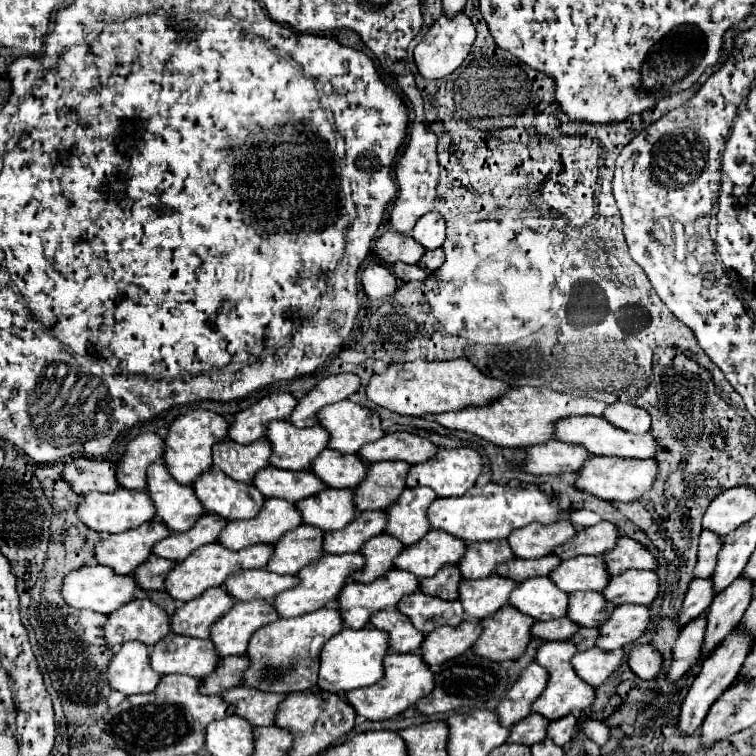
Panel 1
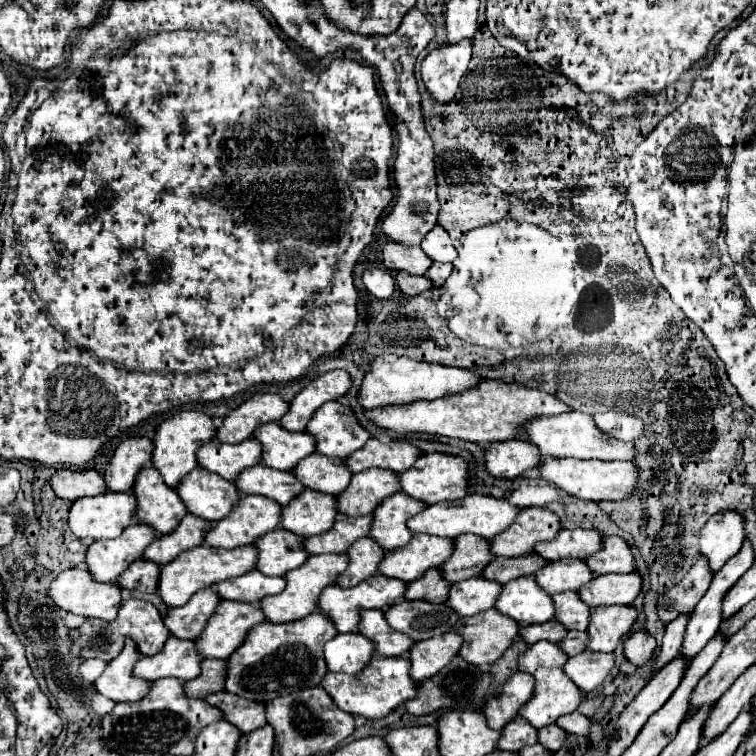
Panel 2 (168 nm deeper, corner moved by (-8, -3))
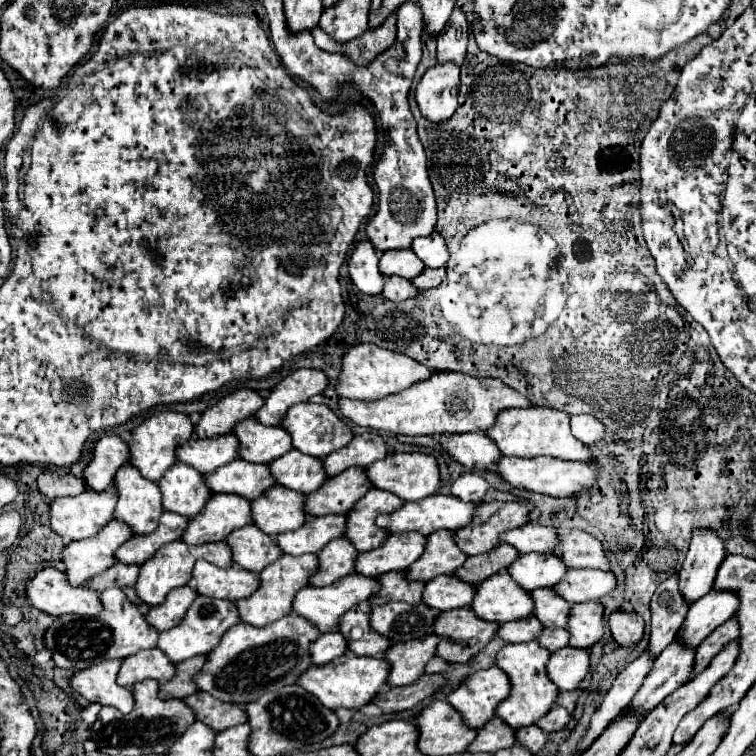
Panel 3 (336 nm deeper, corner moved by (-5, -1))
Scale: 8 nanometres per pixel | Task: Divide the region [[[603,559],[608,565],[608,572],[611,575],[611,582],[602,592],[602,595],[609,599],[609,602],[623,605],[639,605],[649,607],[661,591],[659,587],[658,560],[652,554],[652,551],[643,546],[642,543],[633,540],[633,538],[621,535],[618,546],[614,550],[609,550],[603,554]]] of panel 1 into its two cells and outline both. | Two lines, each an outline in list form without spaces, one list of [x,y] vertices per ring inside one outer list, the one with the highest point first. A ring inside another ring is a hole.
[[[621,535],[618,546],[603,554],[610,575],[627,573],[627,570],[657,571],[659,568],[656,556],[642,543],[633,538]]]
[[[627,570],[627,573],[613,576],[602,592],[609,602],[623,605],[649,607],[661,591],[658,574],[648,570]]]

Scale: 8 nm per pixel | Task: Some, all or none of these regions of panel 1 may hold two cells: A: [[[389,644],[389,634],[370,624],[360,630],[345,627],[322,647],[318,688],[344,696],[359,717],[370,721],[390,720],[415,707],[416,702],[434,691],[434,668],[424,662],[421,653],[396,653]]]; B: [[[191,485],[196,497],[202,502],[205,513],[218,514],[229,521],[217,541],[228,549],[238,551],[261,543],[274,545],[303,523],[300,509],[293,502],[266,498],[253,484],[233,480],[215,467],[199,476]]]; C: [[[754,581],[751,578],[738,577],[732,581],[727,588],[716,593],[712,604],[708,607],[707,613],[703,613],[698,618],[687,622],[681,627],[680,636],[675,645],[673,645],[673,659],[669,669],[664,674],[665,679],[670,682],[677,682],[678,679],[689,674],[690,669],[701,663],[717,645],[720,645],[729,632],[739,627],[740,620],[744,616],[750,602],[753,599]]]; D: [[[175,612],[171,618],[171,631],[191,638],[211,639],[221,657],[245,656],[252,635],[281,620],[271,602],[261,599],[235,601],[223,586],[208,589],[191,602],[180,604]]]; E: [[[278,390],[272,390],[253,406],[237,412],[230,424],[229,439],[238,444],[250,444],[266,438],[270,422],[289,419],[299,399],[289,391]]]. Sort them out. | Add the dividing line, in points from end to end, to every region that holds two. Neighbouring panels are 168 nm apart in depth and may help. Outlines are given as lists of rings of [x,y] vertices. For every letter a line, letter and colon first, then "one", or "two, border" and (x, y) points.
A: two, border (390, 650), (383, 660), (383, 676), (374, 684), (352, 689), (344, 696)
B: two, border (266, 498), (256, 517), (246, 520), (229, 521)
C: two, border (706, 614), (707, 623), (701, 649), (703, 657)
D: two, border (234, 600), (226, 613), (210, 628), (209, 638)
E: one

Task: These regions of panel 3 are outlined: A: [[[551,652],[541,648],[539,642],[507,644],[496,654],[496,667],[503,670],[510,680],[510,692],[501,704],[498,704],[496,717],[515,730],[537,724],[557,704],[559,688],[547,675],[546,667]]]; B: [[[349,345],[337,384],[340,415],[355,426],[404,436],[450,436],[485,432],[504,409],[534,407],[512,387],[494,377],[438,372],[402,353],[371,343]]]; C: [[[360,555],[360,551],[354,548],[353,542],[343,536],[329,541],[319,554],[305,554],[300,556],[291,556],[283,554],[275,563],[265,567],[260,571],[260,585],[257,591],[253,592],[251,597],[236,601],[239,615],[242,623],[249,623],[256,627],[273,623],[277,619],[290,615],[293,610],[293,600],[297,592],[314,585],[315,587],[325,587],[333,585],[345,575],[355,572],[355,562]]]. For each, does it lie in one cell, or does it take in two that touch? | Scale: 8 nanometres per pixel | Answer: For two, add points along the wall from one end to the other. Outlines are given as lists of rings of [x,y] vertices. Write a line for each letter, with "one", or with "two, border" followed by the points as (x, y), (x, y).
A: one
B: two, border (438, 372), (376, 400), (340, 398)
C: two, border (318, 554), (317, 567), (308, 579), (309, 584)

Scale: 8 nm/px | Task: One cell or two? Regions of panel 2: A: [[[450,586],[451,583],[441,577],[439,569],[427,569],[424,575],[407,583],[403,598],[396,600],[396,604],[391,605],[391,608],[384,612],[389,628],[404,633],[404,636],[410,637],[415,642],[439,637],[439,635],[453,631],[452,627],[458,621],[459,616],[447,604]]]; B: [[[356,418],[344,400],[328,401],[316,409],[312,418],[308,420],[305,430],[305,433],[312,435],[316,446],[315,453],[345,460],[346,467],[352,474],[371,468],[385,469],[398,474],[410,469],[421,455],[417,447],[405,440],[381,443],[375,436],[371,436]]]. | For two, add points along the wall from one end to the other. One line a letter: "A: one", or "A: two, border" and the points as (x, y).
A: two, border (403, 598), (425, 600), (446, 603)
B: two, border (371, 436), (357, 451), (353, 452), (345, 460)

